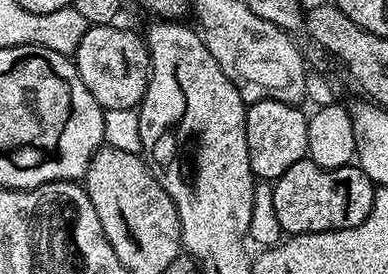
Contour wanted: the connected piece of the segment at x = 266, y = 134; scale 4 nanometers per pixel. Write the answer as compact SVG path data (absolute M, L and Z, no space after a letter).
M262 99L250 104L245 117L245 141L249 141L249 165L253 169L256 180L276 181L290 166L301 161L307 155L309 141L308 116L299 112L300 108L294 103L282 103L272 99Z

